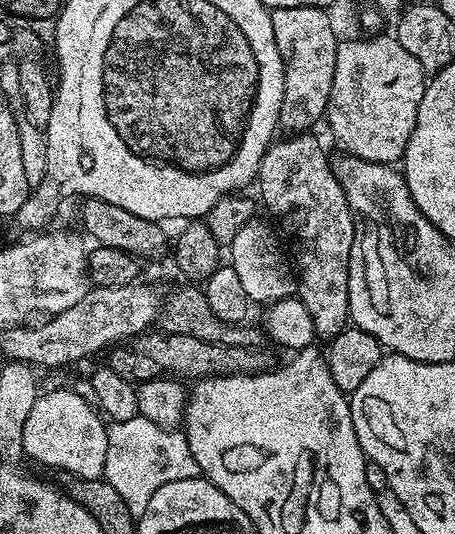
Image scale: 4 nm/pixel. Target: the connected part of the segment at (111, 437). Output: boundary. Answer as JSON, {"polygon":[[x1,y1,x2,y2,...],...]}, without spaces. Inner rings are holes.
{"polygon":[[143,415,132,420,111,422,107,426,106,456,101,460,102,477,120,493,132,517,144,514,154,492,163,484,183,480,183,470,171,466,171,428,154,424]]}

